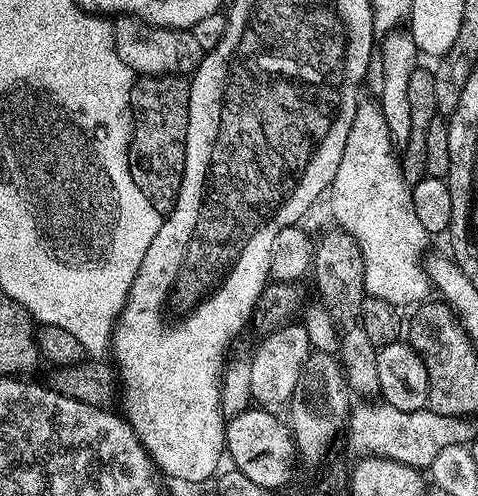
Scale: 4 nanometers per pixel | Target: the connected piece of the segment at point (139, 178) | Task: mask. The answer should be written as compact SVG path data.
M181 75L138 76L133 82L129 106L133 108L133 140L129 142L129 170L133 182L151 199L155 211L168 215L177 202L185 174L189 81Z

